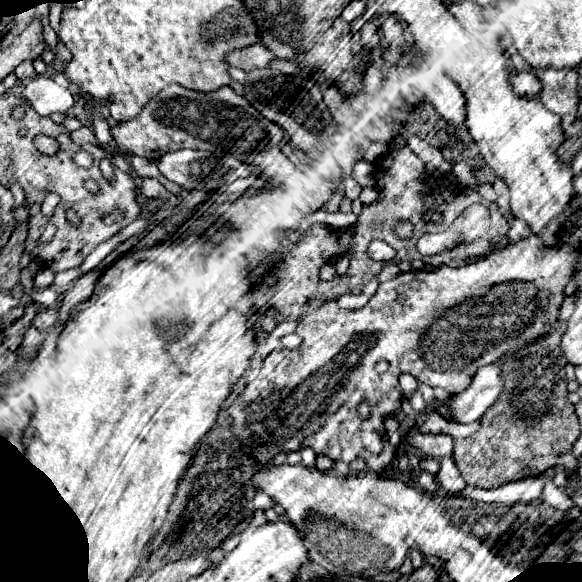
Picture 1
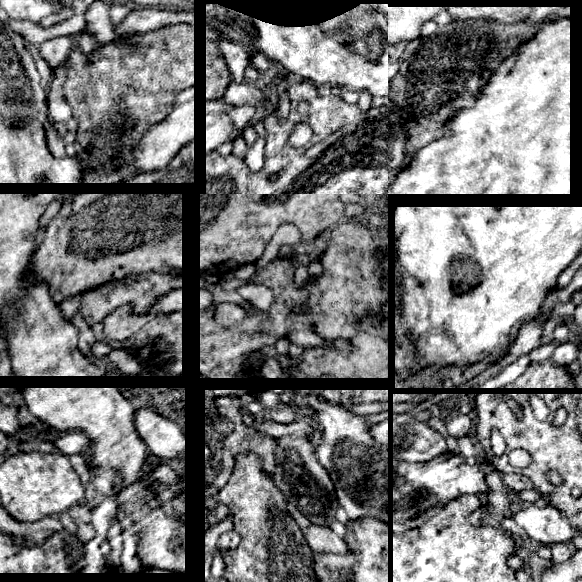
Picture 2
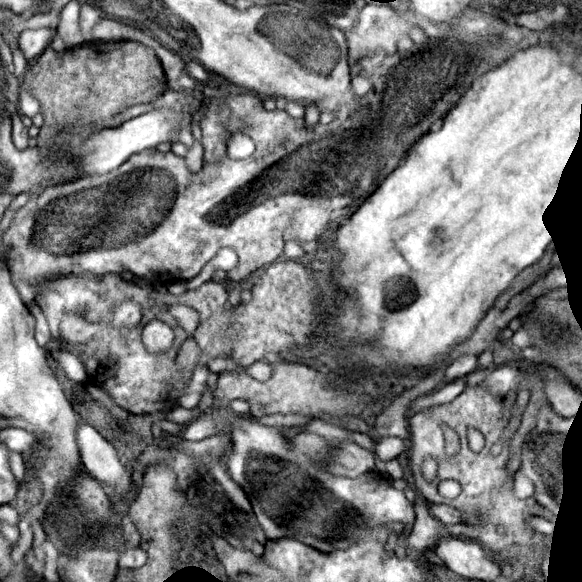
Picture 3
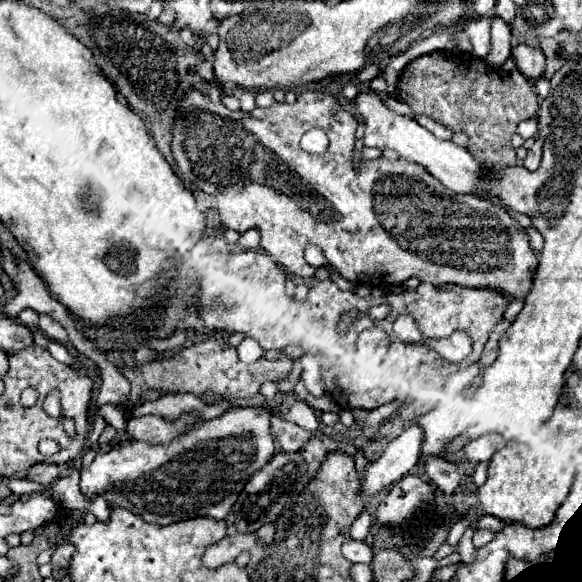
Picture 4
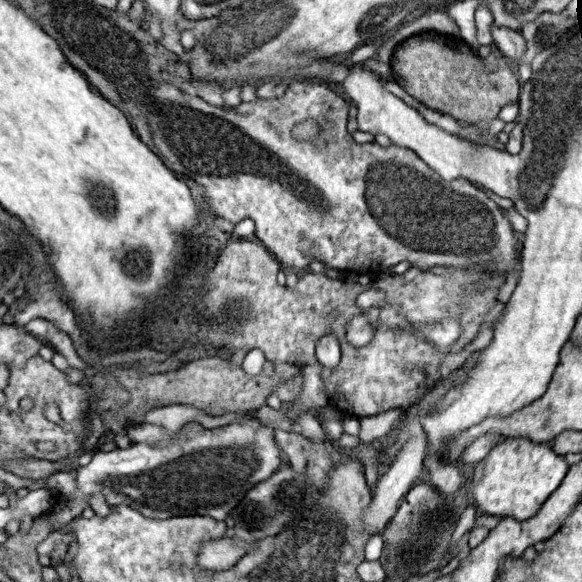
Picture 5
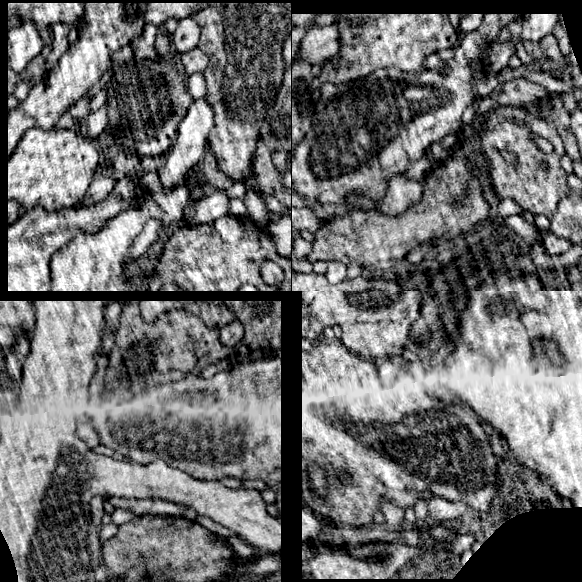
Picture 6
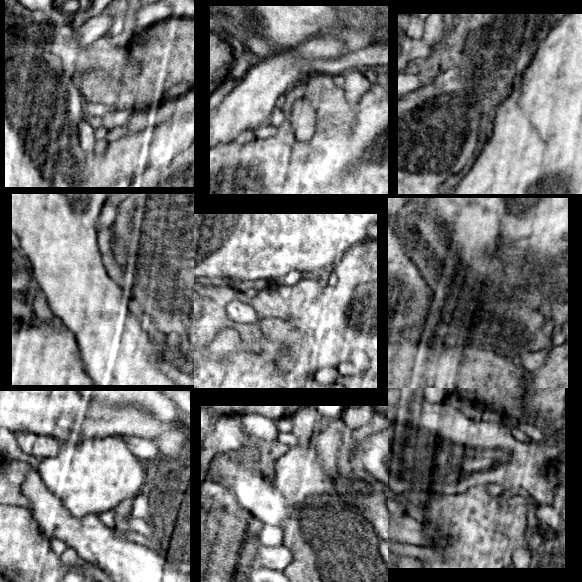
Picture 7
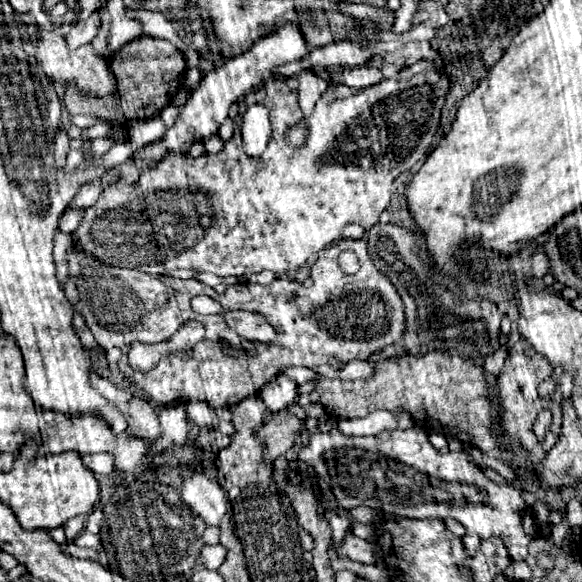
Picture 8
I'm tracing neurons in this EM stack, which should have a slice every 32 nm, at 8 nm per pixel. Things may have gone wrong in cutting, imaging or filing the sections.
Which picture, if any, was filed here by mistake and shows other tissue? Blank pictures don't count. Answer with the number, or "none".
none

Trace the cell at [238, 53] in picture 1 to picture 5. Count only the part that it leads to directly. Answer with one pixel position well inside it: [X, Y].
[216, 554]

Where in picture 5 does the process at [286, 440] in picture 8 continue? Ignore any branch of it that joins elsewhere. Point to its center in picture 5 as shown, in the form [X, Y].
[323, 456]

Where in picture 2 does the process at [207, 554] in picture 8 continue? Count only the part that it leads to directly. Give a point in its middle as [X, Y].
[227, 541]

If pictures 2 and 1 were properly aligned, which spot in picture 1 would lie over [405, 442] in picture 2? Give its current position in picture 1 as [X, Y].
[199, 167]

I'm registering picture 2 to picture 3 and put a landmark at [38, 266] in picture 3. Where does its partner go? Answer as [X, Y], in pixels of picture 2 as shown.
[77, 274]

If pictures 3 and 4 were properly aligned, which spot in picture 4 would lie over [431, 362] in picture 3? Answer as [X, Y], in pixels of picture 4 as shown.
[82, 324]

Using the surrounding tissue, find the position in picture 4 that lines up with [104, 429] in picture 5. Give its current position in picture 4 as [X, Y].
[105, 425]

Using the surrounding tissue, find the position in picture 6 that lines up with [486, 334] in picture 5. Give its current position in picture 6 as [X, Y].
[113, 317]

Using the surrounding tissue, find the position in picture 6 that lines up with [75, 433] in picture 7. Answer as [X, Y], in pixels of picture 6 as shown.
[37, 219]

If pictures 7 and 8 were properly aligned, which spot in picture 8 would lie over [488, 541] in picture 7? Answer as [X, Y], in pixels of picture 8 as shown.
[449, 579]

